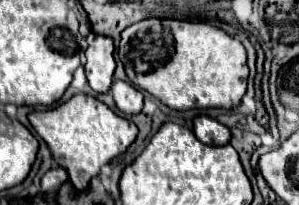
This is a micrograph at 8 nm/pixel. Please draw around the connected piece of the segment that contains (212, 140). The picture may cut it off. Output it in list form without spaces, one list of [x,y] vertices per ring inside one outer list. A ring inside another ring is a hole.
[[[194,116],[194,134],[200,142],[210,146],[224,146],[230,140],[230,130],[210,116]]]

